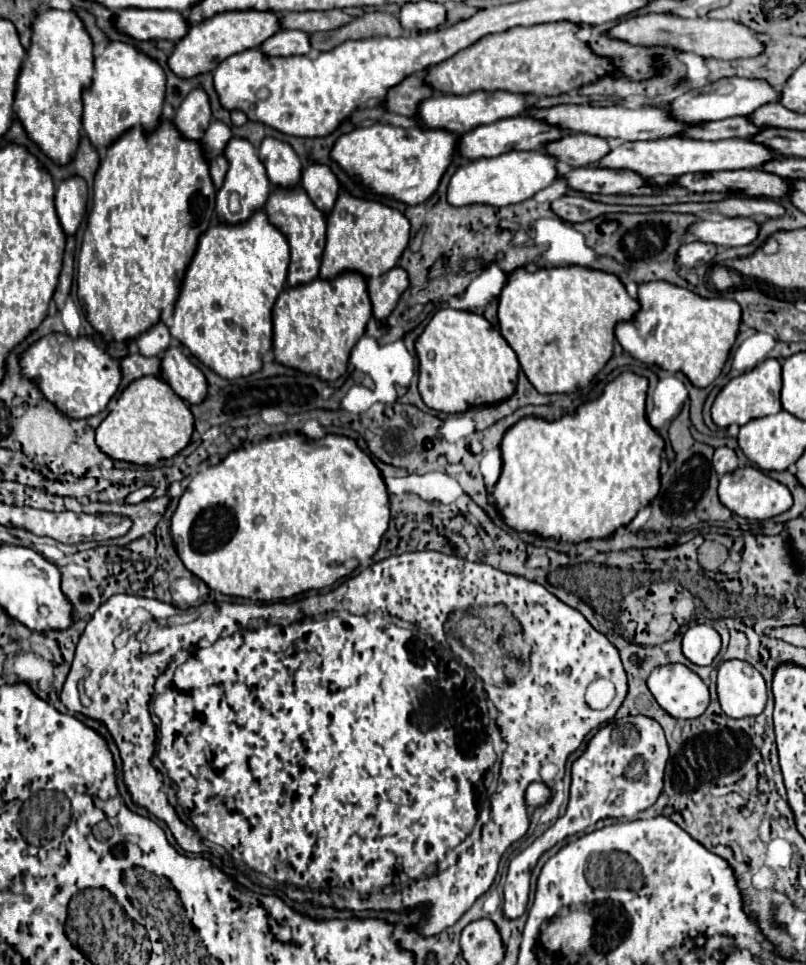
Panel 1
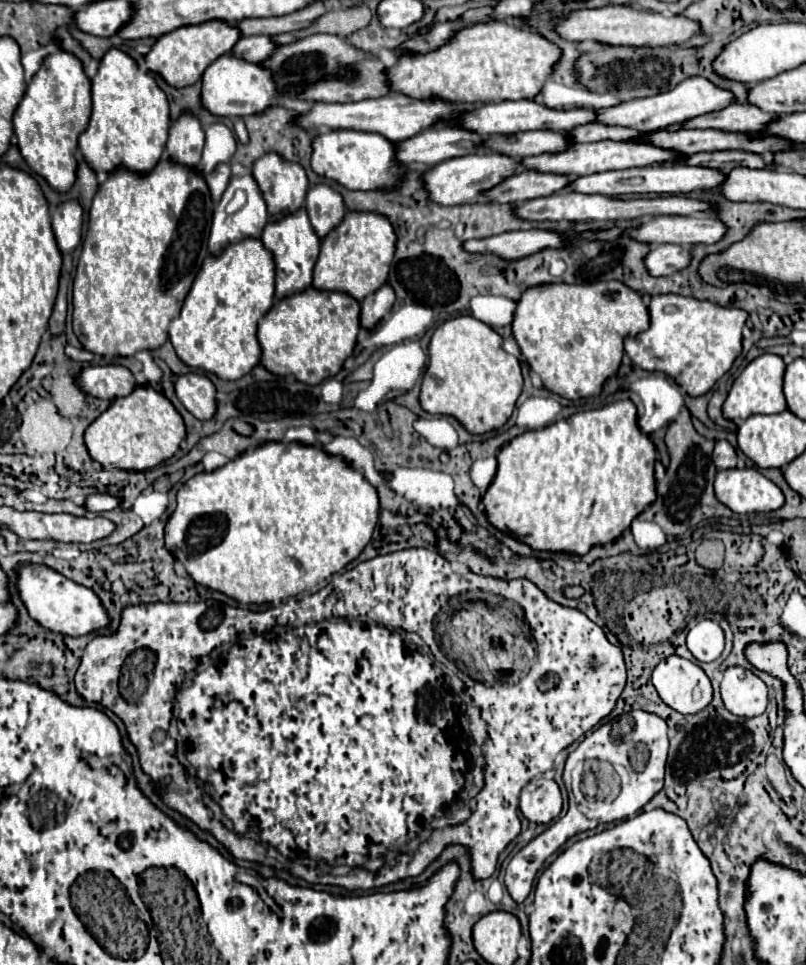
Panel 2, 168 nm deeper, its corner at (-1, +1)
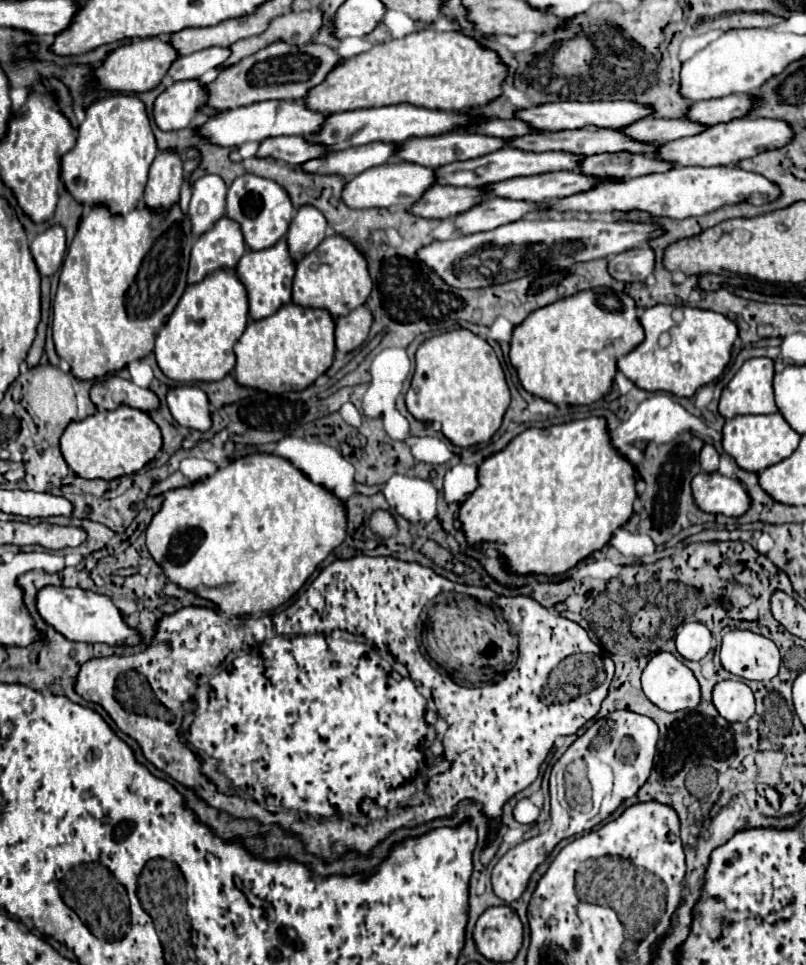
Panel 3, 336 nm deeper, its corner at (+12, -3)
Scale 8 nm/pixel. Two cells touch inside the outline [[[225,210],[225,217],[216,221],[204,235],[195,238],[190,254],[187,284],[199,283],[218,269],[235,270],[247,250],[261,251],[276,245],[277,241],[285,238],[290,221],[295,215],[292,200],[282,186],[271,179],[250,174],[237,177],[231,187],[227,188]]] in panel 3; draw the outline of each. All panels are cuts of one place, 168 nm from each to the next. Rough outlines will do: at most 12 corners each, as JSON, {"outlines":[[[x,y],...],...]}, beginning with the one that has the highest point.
{"outlines":[[[237,177],[226,214],[249,251],[285,238],[295,207],[276,181]],[[216,221],[192,246],[187,284],[235,270],[247,251],[240,224]]]}

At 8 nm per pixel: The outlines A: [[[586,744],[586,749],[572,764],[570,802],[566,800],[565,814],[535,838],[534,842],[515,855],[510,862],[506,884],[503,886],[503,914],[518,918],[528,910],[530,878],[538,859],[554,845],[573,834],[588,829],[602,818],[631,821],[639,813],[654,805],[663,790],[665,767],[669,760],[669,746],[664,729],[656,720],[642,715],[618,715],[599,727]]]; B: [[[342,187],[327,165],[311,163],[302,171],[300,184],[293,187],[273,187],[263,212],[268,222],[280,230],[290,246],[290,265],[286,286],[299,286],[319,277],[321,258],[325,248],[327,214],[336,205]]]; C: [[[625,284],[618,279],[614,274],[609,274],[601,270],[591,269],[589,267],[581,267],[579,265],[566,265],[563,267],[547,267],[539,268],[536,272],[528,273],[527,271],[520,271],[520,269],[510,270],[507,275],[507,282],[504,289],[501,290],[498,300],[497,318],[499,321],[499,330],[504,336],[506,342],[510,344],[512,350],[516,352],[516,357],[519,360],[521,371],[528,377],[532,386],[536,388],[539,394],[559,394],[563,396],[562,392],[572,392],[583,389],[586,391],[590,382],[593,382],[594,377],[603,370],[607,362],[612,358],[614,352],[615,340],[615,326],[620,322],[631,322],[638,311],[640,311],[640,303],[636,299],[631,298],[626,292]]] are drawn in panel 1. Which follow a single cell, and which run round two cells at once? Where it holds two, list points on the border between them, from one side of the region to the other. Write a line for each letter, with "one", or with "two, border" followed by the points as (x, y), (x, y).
A: one
B: two, border (300, 184), (311, 202), (325, 216)
C: one

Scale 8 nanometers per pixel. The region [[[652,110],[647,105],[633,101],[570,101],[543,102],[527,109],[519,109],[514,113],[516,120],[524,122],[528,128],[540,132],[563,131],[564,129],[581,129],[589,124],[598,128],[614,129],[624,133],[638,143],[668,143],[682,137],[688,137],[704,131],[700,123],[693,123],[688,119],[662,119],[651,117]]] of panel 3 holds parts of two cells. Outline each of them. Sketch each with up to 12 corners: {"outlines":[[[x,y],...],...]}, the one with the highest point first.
{"outlines":[[[633,101],[543,102],[514,113],[540,132],[618,130],[651,116]],[[648,116],[618,131],[638,143],[662,144],[700,133],[685,118]]]}

